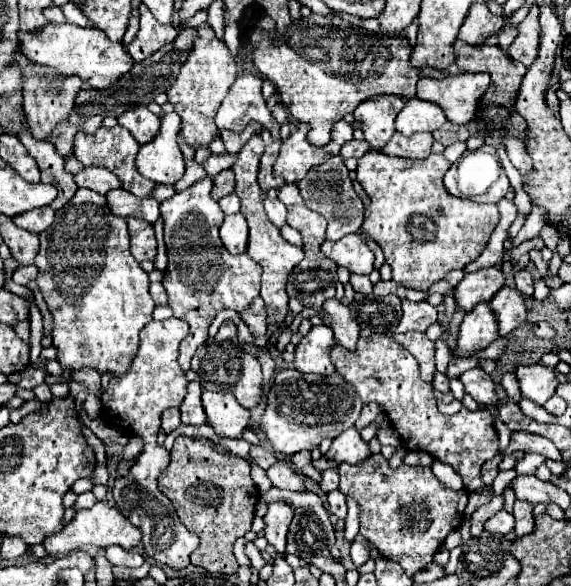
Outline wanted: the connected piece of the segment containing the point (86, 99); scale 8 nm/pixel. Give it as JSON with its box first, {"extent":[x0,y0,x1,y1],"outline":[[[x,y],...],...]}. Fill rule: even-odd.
{"extent":[54,29,196,155],"outline":[[[180,29],[176,41],[166,43],[162,49],[158,49],[146,61],[134,63],[132,69],[126,75],[122,75],[122,79],[118,79],[114,85],[110,85],[106,89],[88,89],[88,91],[78,93],[78,99],[74,103],[74,109],[72,109],[70,117],[56,129],[56,143],[54,143],[56,151],[60,155],[70,155],[72,145],[74,145],[74,137],[76,137],[78,131],[94,133],[102,125],[104,117],[108,117],[108,115],[118,117],[126,109],[134,109],[138,105],[152,103],[152,93],[154,95],[162,93],[176,81],[182,65],[186,63],[186,57],[192,53],[194,37],[196,37],[196,29]]]}

